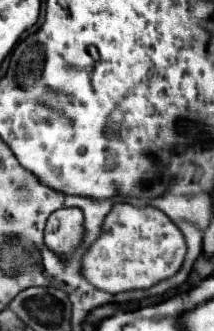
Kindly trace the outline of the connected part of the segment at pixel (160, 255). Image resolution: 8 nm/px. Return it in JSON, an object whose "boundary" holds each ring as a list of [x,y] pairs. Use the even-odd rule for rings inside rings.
{"boundary":[[[115,203],[107,215],[101,237],[83,256],[83,275],[97,289],[107,293],[123,293],[147,289],[179,273],[185,261],[187,245],[177,225],[173,225],[155,207],[133,207]]]}

